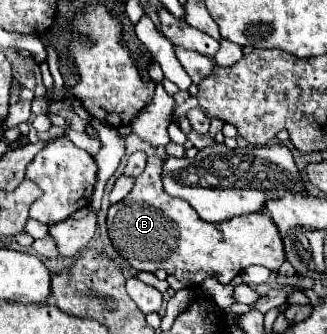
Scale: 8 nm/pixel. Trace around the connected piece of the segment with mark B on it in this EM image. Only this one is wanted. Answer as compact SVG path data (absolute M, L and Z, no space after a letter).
M158 154L148 156L146 170L136 178L132 192L108 210L108 236L118 254L136 270L156 272L164 268L184 284L200 286L206 278L230 284L234 276L252 264L266 266L274 272L282 266L286 258L284 244L266 210L210 224L202 220L186 200L164 192L162 164L164 158Z

